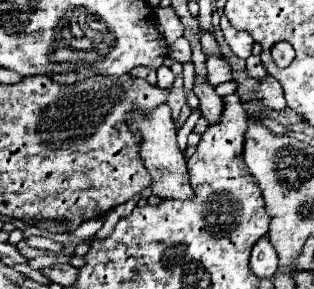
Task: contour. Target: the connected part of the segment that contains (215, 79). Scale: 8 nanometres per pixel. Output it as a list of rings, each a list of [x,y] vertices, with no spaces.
[[[208,55],[206,67],[208,67],[208,83],[212,83],[214,87],[232,79],[232,67],[222,55]]]

